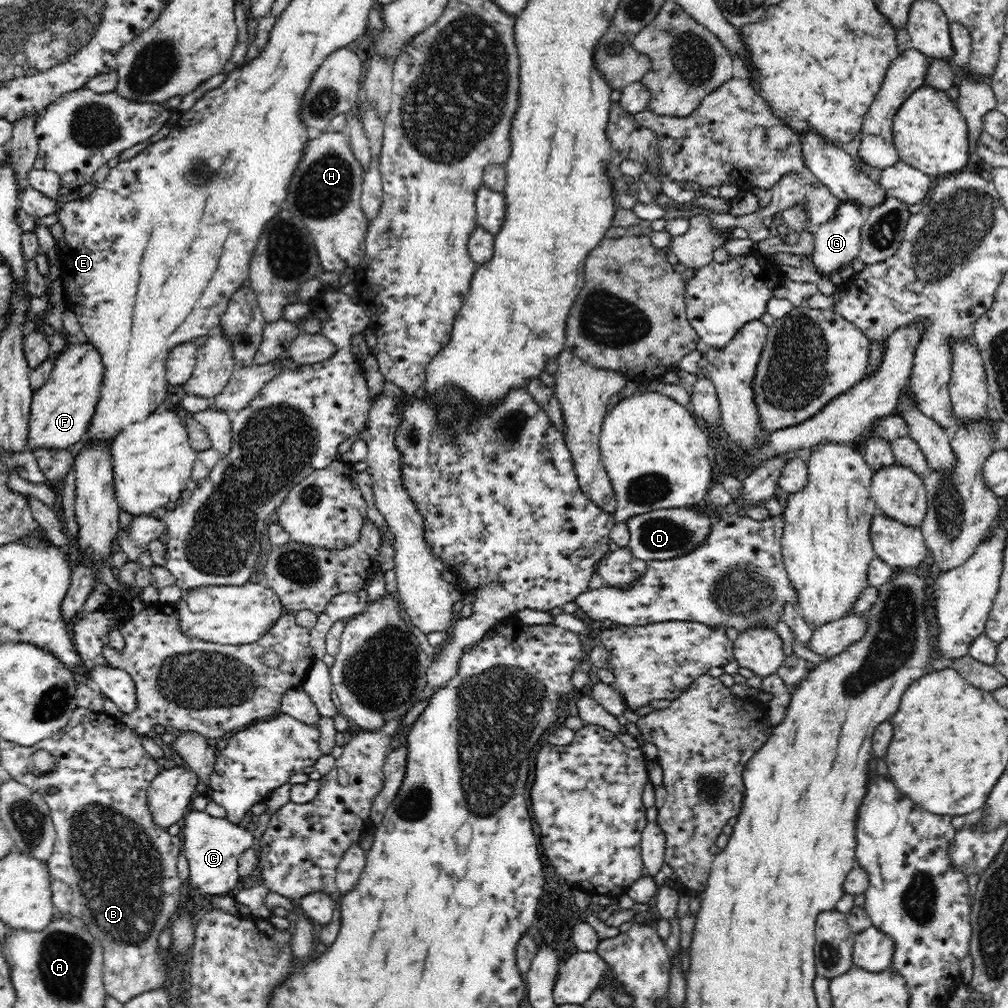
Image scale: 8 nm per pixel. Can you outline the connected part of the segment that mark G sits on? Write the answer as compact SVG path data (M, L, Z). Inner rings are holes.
M838 200L838 208L834 216L814 228L814 244L816 249L812 254L812 261L818 267L818 275L822 278L828 278L828 274L837 271L844 266L848 266L859 256L859 250L862 242L862 226L865 219L862 215L863 206L853 200Z

